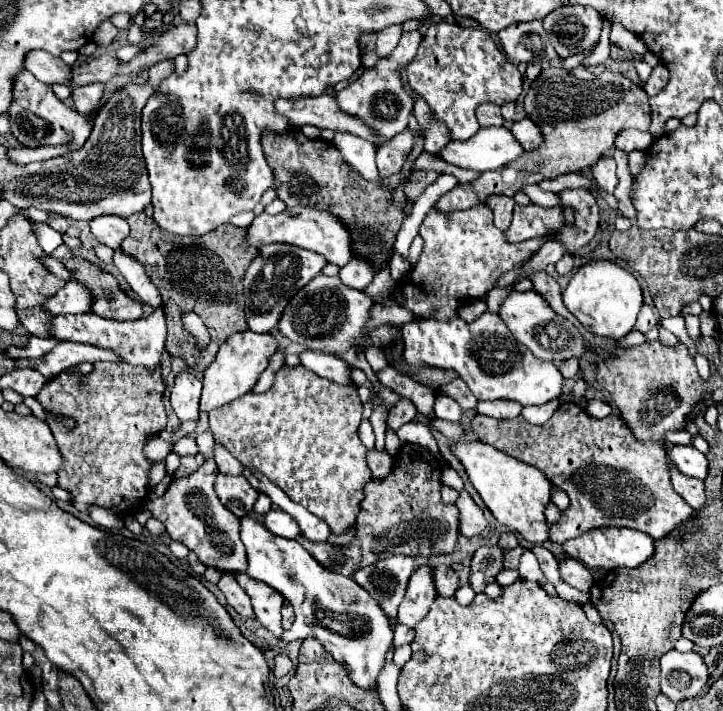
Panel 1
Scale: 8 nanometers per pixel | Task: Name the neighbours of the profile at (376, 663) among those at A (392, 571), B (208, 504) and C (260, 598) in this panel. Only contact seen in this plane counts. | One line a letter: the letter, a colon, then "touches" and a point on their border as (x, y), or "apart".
A: touches (374, 600)
B: touches (246, 560)
C: touches (267, 585)

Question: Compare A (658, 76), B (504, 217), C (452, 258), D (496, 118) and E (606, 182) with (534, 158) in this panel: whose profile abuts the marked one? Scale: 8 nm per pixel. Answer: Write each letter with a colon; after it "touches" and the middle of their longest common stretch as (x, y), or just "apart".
A: touches (645, 92)
B: touches (499, 194)
C: touches (458, 209)
D: apart
E: touches (599, 157)

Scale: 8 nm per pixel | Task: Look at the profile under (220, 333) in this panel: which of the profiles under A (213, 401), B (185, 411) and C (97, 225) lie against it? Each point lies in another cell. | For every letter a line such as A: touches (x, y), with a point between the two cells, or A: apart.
A: touches (219, 348)
B: touches (194, 374)
C: touches (128, 233)

